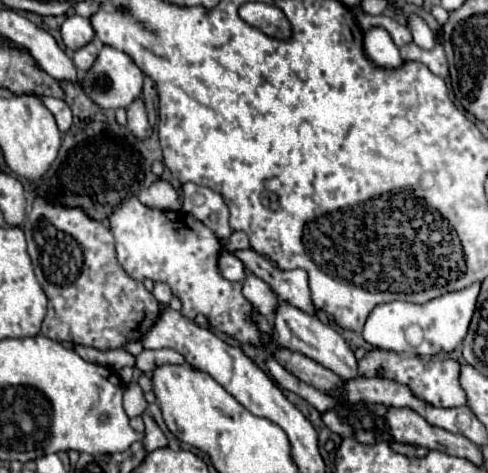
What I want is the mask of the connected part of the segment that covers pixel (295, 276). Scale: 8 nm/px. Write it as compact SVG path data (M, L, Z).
M236 250L232 252L236 258L242 258L242 264L246 266L248 272L256 274L262 278L280 300L290 302L292 306L314 314L314 304L310 300L310 290L308 290L308 276L304 270L280 270L276 268L268 258L256 254L254 250Z

